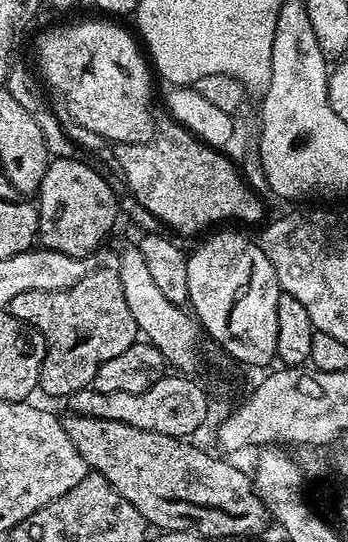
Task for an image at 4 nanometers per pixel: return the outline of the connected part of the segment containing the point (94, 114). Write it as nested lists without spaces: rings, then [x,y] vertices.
[[[100,20],[104,21],[80,21],[77,25],[60,25],[57,29],[46,30],[36,41],[37,66],[35,65],[35,68],[43,84],[49,90],[52,88],[64,100],[69,115],[86,132],[93,133],[96,137],[105,137],[116,145],[146,143],[154,136],[152,130],[153,74],[150,72],[149,62],[133,34],[132,38],[122,26],[112,22],[115,20]]]

